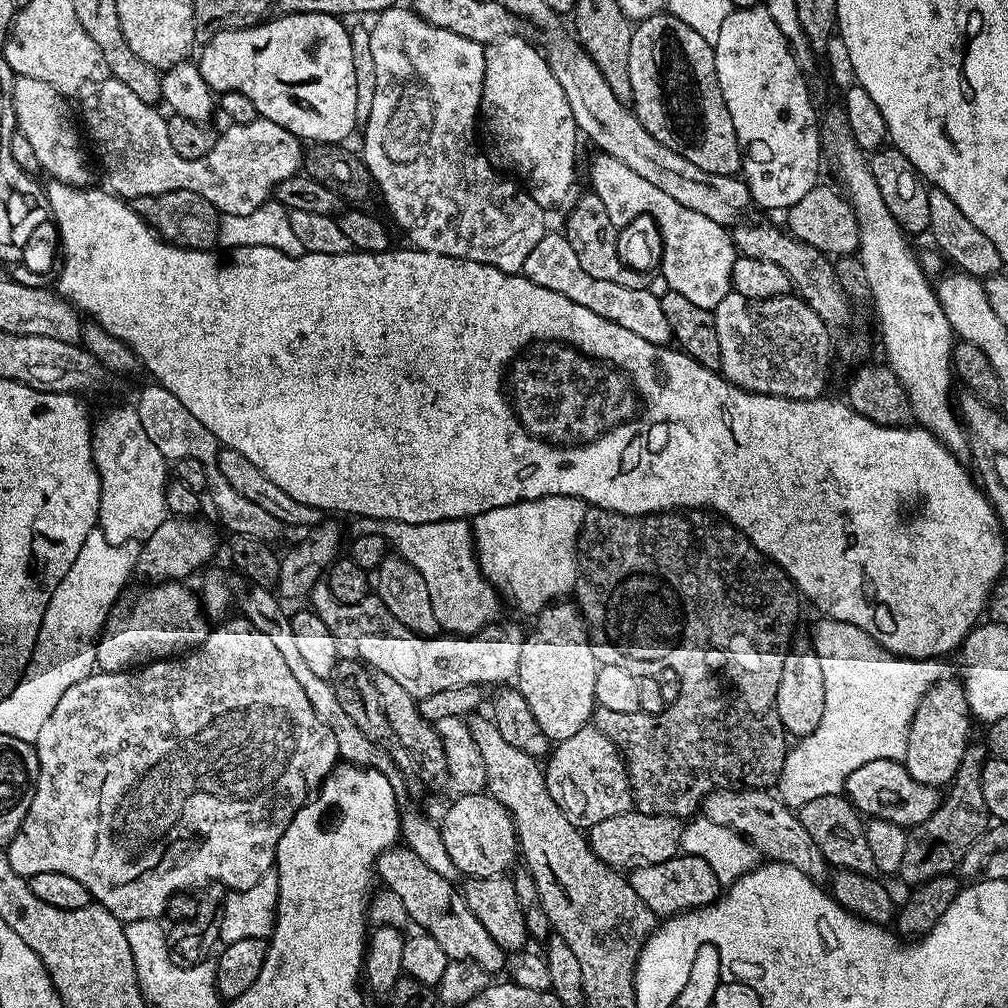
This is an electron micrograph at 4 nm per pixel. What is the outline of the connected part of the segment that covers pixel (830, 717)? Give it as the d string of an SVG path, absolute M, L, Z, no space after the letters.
M821 619L816 628L814 647L822 662L822 678L826 686L822 722L808 736L788 748L788 757L781 770L778 792L785 804L793 810L800 809L806 802L823 796L839 796L854 770L866 766L875 759L903 758L908 745L908 735L918 702L932 687L945 679L946 672L939 659L910 660L907 656L893 656L870 634L858 626L841 620Z

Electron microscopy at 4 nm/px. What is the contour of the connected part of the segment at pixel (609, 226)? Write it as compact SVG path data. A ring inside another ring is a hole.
M592 190L586 191L585 196L575 197L576 205L572 208L572 213L568 216L568 221L562 227L563 235L567 236L570 242L570 250L578 254L578 263L582 265L582 270L602 282L618 282L618 286L627 288L648 288L650 276L647 272L636 272L624 264L619 256L618 229L610 222L610 217L606 212L606 207L602 204L602 199L596 196Z

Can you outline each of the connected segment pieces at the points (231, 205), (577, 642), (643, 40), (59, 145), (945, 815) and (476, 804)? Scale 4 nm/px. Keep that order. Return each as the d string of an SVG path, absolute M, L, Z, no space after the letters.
M109 78L95 85L93 92L96 93L84 108L83 127L87 139L89 136L96 143L100 164L108 175L107 187L129 202L139 196L166 194L170 190L194 190L194 194L202 194L224 216L254 214L280 183L301 171L304 152L300 137L269 120L229 123L228 129L213 139L212 148L205 156L182 158L170 146L165 113L138 98L126 82Z
M553 602L535 617L532 633L523 639L518 673L518 689L541 732L549 741L559 742L589 727L598 707L596 702L596 673L598 661L592 649L579 608L572 602Z
M657 14L639 21L632 30L626 71L628 88L632 91L631 107L642 126L646 126L646 130L654 134L662 146L670 146L670 150L682 154L694 162L694 166L710 174L736 176L741 171L742 145L718 86L716 49L710 42L706 42L706 38L702 38L702 34L698 34L698 30L690 30L686 22L671 14Z
M16 76L13 82L13 108L16 111L16 127L21 132L22 135L26 136L27 141L31 143L31 148L33 148L35 157L38 158L38 162L40 163L41 169L46 173L49 172L47 175L51 177L53 180L60 180L63 184L75 184L77 186L84 186L89 183L88 180L92 176L92 172L88 169L88 160L84 157L84 148L80 145L80 136L82 140L82 132L81 129L78 127L76 129L76 124L72 121L72 116L68 113L68 104L66 101L65 93L59 92L54 86L50 86L50 82L38 82L38 78L26 78L25 76Z
M976 742L969 743L968 749L962 754L962 762L960 768L956 771L956 779L952 781L947 789L946 795L943 797L940 808L934 810L930 818L922 822L919 827L913 827L908 832L908 841L906 842L906 855L902 858L902 866L900 867L898 876L911 886L919 886L938 878L955 873L959 869L960 863L966 857L966 852L978 840L985 831L990 827L990 817L988 807L986 806L986 798L982 798L982 774L980 769L984 767L986 752L983 747L980 748Z
M475 792L455 797L451 801L444 820L439 821L442 842L446 842L446 850L454 866L458 866L461 877L490 878L505 875L508 867L518 860L518 841L516 839L516 823L512 816L490 794Z

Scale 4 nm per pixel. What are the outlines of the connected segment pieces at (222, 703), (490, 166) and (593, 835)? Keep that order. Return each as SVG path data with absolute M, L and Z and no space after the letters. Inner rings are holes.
M232 619L217 623L220 625L209 631L204 643L187 654L167 660L153 660L127 672L97 670L91 676L82 678L82 682L74 682L74 686L62 694L58 706L54 706L54 714L46 718L34 738L40 763L34 802L18 834L6 845L8 861L16 873L25 878L51 872L70 874L70 878L78 878L78 882L90 890L95 903L110 910L110 914L117 916L121 922L127 922L160 920L172 896L179 892L188 892L191 888L203 890L209 884L223 884L228 890L245 891L267 872L273 871L278 842L282 834L286 834L286 826L290 826L294 814L298 814L301 806L308 803L324 779L337 767L340 751L330 729L320 721L318 714L314 714L310 698L306 698L294 674L290 674L274 642L270 642L270 638L266 638L266 634L259 632L249 620Z
M408 6L387 8L375 20L376 25L373 23L370 28L370 51L374 54L378 82L374 82L370 114L362 124L362 159L376 179L389 214L421 252L473 260L503 272L519 273L530 250L546 235L546 212L534 202L527 187L498 170L489 153L485 149L483 152L476 141L486 70L485 45L426 22Z
M631 810L595 824L593 828L587 829L586 835L592 853L603 864L617 870L631 870L647 864L666 862L681 855L683 833L684 824L675 816L651 816Z

